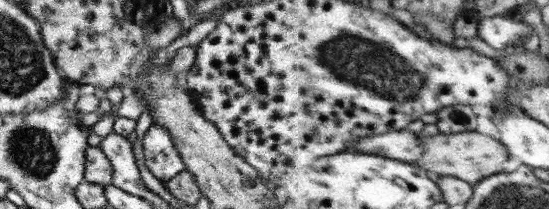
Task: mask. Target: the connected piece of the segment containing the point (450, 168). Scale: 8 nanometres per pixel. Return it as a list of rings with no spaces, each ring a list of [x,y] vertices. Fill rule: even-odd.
[[[466,131],[466,133],[438,134],[436,136],[423,136],[420,139],[426,147],[424,158],[414,162],[414,165],[426,169],[436,177],[460,177],[469,183],[478,185],[484,179],[492,175],[503,173],[504,165],[510,159],[510,152],[506,145],[490,135],[482,135],[478,131]]]

